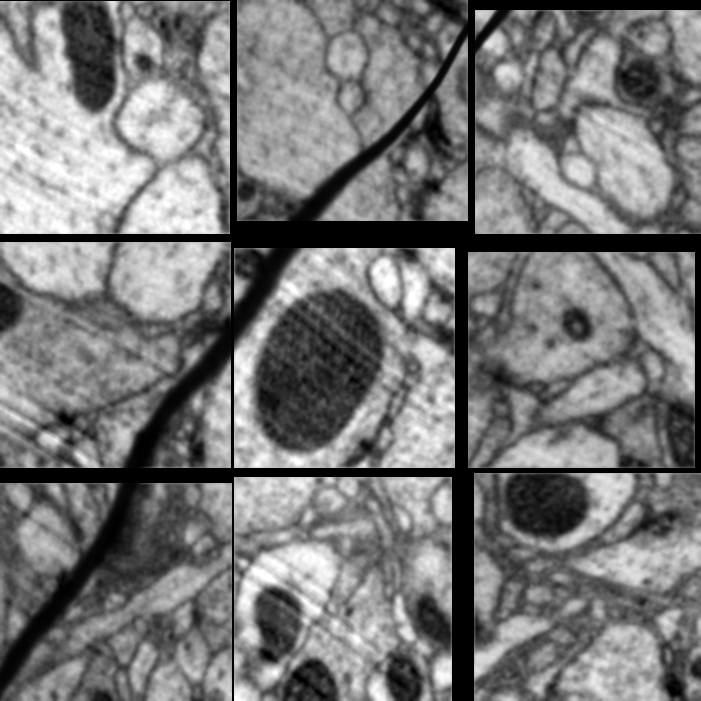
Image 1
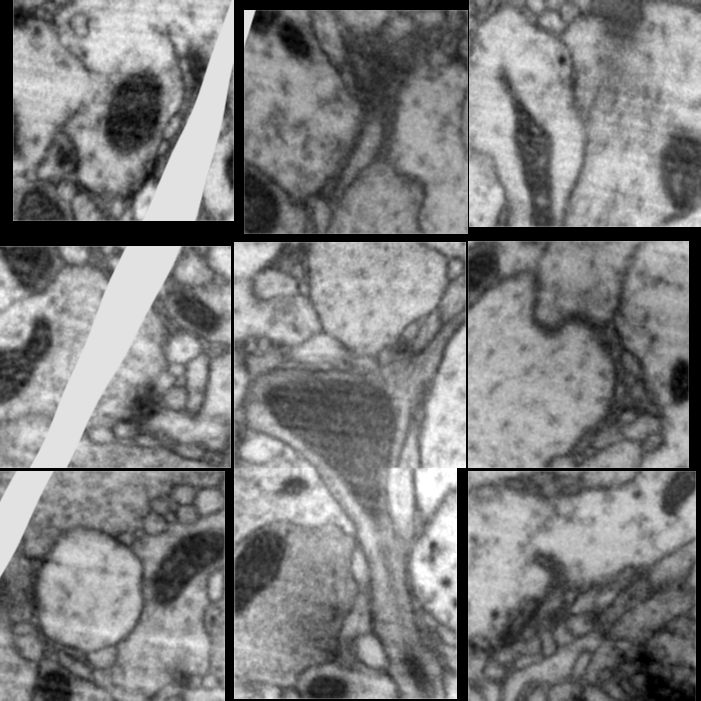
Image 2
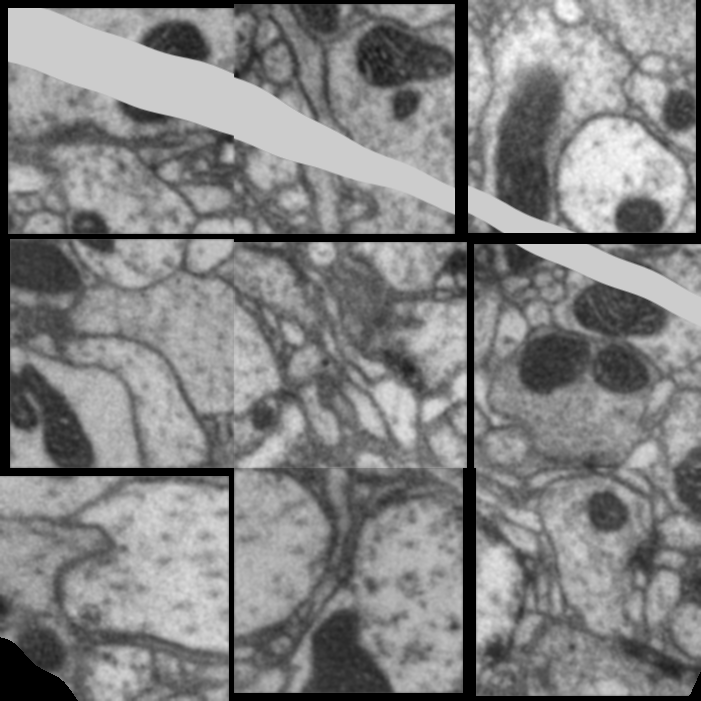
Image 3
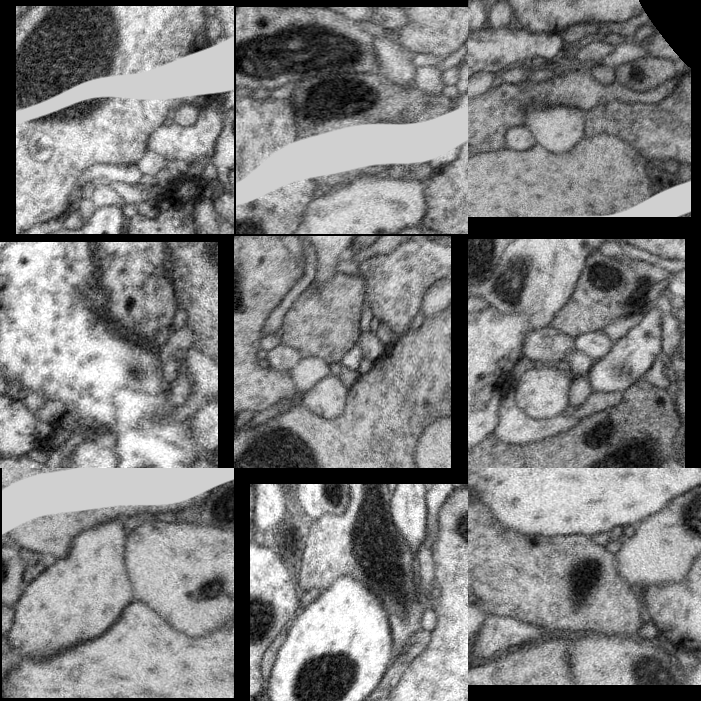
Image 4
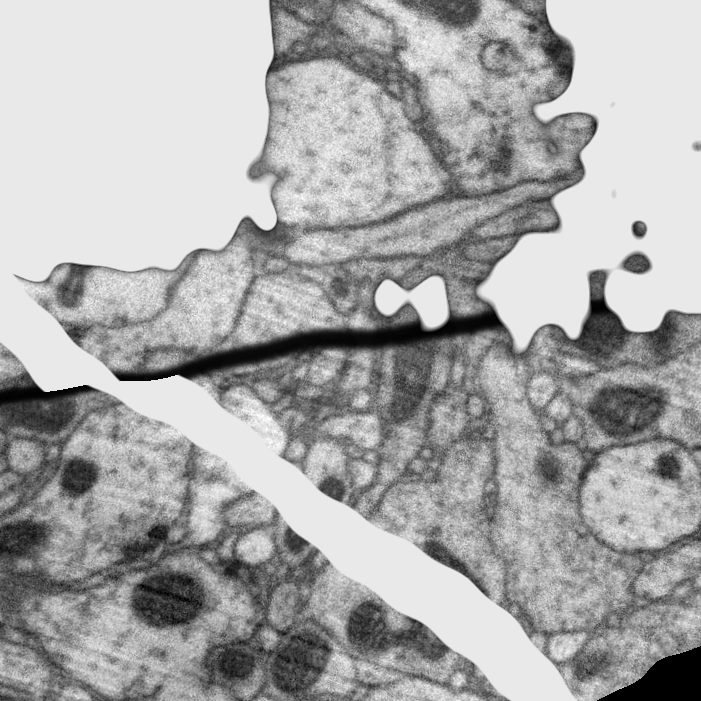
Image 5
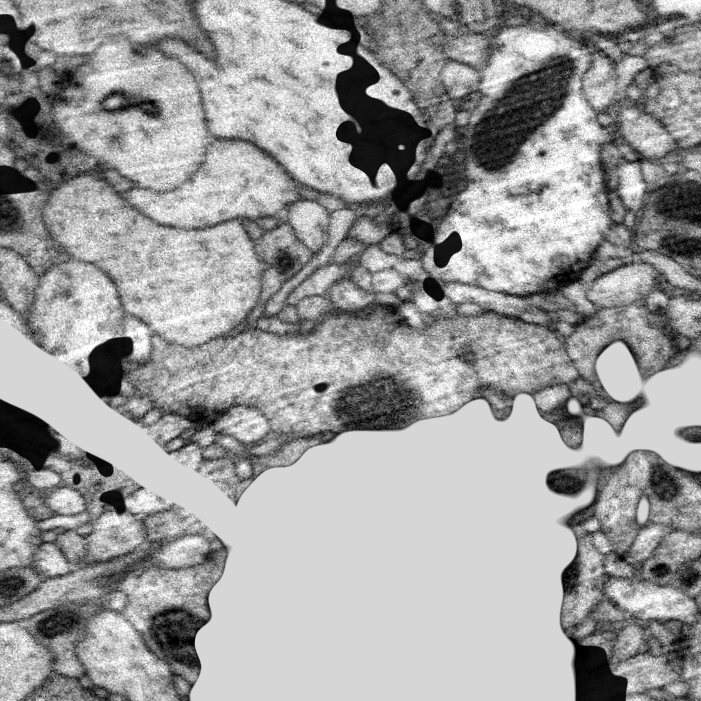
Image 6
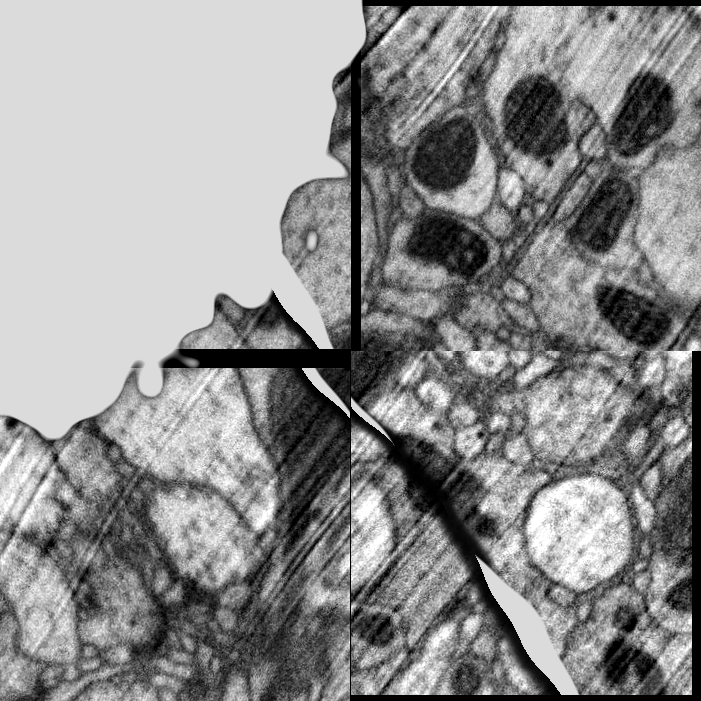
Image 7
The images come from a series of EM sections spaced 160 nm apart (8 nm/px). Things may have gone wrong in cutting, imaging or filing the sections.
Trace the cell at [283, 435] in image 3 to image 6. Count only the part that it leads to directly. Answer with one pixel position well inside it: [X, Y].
[310, 222]

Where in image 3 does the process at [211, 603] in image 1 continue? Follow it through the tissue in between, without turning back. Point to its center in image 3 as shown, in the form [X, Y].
[601, 529]

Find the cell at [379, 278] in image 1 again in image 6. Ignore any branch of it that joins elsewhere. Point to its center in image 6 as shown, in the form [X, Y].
[248, 427]

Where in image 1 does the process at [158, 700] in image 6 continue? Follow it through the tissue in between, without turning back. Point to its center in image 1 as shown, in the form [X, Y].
[637, 175]

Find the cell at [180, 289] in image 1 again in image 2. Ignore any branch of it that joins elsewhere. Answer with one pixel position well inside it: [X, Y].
[463, 211]

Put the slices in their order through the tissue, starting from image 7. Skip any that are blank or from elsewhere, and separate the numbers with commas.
7, 2, 5, 3, 6, 4, 1

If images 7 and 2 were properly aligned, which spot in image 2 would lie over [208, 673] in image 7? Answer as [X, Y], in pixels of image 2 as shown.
[500, 697]

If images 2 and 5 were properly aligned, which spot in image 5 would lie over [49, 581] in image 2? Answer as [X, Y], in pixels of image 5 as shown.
[647, 529]

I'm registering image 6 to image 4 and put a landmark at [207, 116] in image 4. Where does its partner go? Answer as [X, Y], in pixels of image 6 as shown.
[297, 286]

